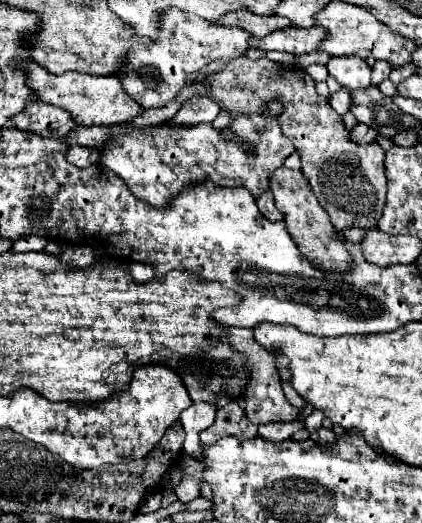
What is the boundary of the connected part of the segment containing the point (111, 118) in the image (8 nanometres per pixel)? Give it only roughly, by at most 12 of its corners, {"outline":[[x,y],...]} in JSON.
{"outline":[[29,63],[35,95],[81,125],[121,125],[143,109],[119,77],[53,75]]}

